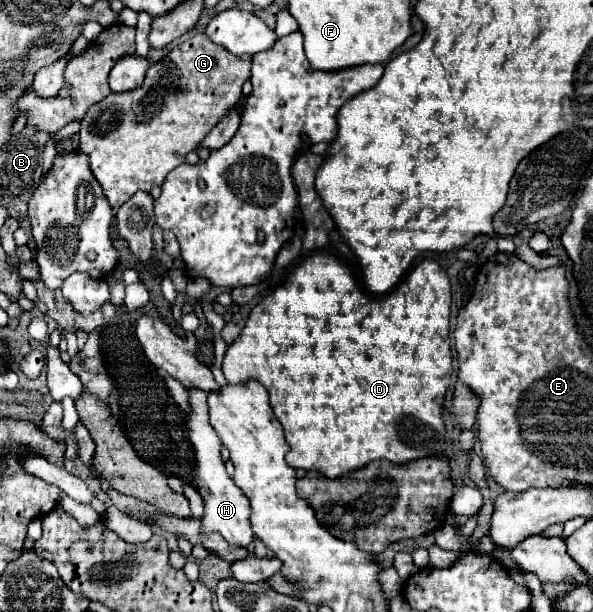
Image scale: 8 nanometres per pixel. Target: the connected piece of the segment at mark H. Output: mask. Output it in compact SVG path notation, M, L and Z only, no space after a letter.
M190 389L190 405L192 415L188 419L188 431L190 441L196 451L196 485L204 499L206 513L202 517L202 529L204 531L218 531L228 543L248 547L254 541L254 533L250 529L250 503L242 489L228 477L224 461L220 457L220 439L212 425L208 423L208 405L206 405L206 391Z

